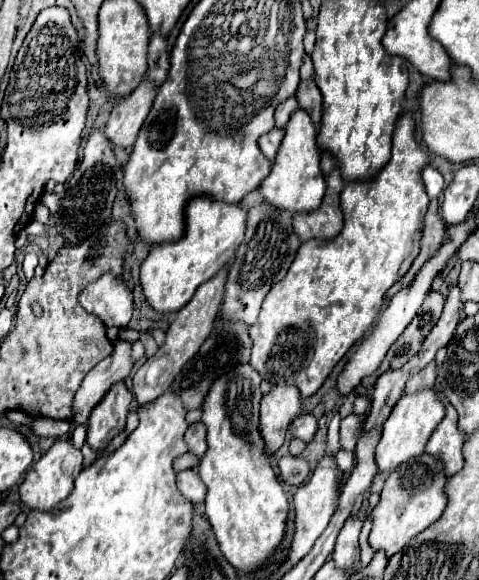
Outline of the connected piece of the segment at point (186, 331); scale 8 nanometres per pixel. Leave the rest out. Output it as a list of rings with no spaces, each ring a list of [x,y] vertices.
[[[224,266],[224,270],[220,270],[220,274],[216,274],[212,280],[204,282],[196,290],[192,300],[184,308],[180,308],[176,312],[176,320],[170,324],[170,328],[166,332],[166,342],[134,374],[134,394],[136,394],[136,400],[138,400],[140,406],[148,404],[148,402],[154,402],[160,394],[164,394],[170,388],[170,384],[174,382],[176,374],[200,350],[200,346],[204,344],[204,340],[212,332],[214,320],[216,320],[216,316],[220,312],[220,304],[222,304],[222,298],[224,298],[226,276],[228,276],[228,266]]]

